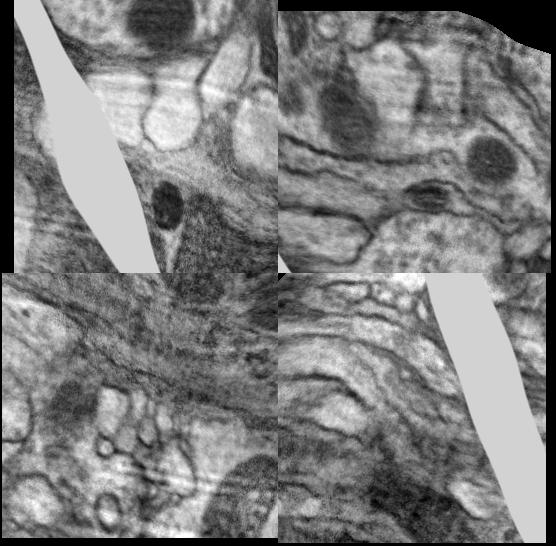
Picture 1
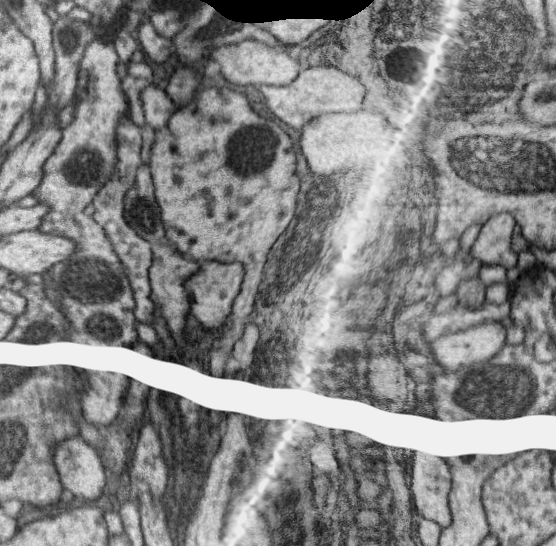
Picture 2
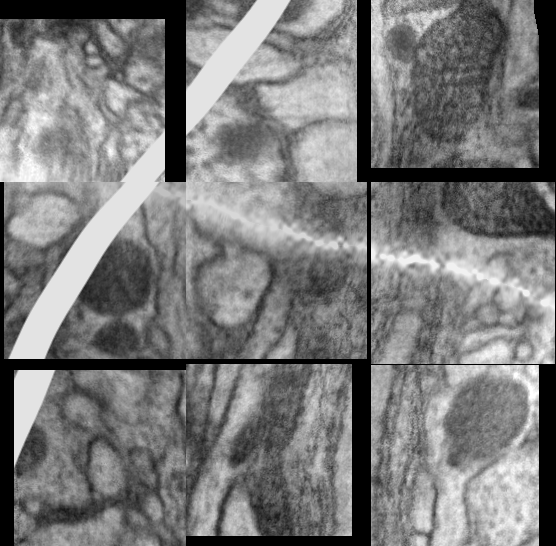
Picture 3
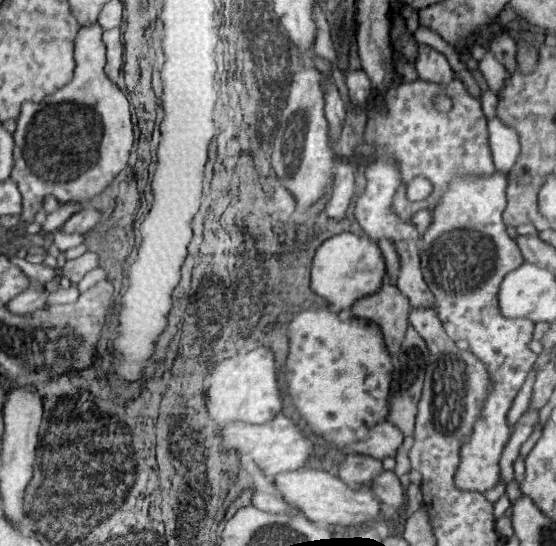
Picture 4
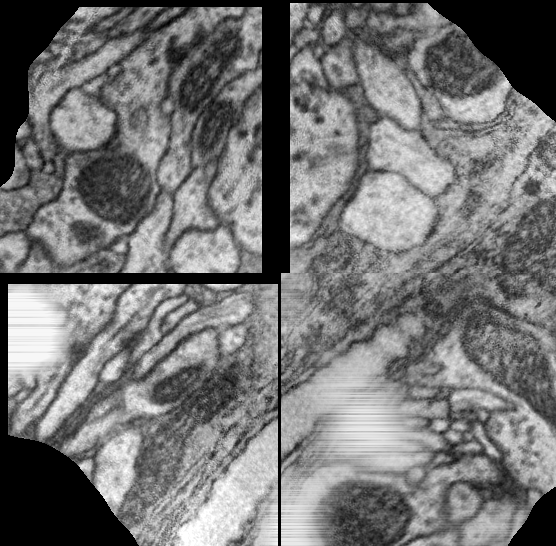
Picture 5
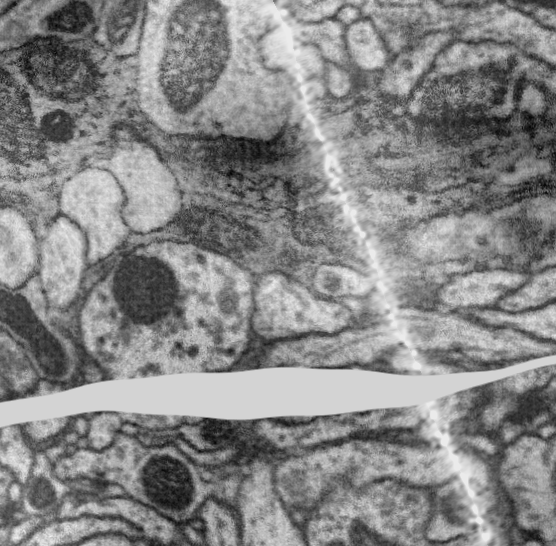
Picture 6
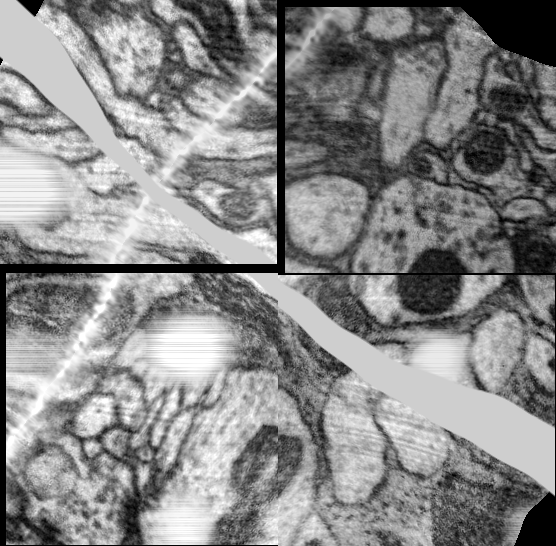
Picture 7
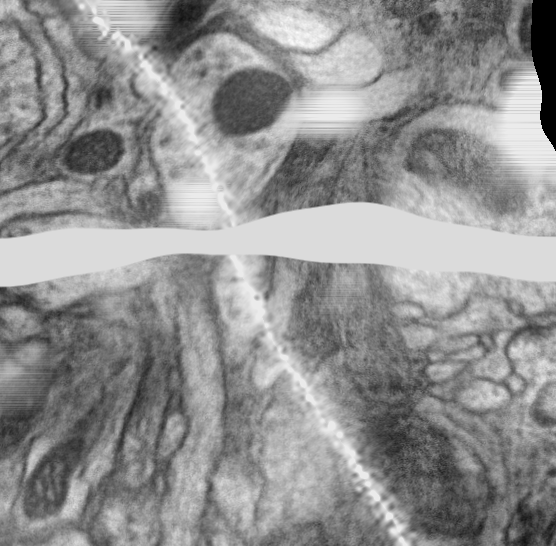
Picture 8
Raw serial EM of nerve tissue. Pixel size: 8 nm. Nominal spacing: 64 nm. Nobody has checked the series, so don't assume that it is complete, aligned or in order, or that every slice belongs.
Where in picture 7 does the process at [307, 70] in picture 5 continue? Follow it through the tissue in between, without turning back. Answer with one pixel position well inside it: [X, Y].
[516, 211]

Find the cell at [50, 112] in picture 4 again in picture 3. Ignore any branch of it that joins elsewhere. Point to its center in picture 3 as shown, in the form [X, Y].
[469, 427]

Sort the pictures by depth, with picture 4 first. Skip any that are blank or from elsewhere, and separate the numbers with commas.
4, 5, 3, 2, 1, 6, 8, 7

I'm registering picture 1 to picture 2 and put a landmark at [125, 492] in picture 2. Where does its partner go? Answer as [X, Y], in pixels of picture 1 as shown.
[422, 326]

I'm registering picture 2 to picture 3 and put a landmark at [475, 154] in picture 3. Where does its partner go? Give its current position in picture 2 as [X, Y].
[504, 135]

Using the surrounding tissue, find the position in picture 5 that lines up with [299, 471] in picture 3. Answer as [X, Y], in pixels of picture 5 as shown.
[199, 452]

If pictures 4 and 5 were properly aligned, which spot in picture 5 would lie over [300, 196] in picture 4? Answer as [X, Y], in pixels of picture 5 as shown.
[216, 333]

